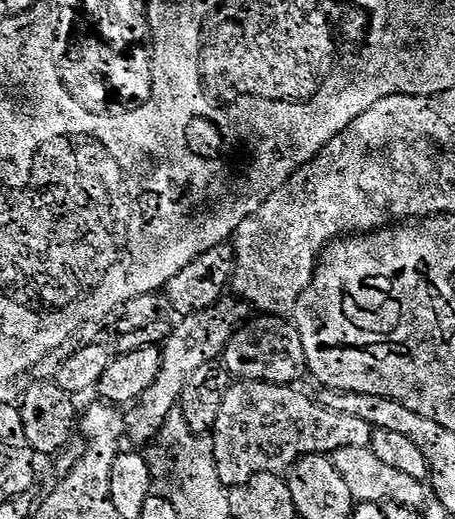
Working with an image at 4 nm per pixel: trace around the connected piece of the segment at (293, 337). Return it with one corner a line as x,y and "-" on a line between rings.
259,316
227,347
224,354
226,364
239,382
251,385
269,385
271,387
290,387
307,368
304,343
300,339
300,331
289,320
280,317

